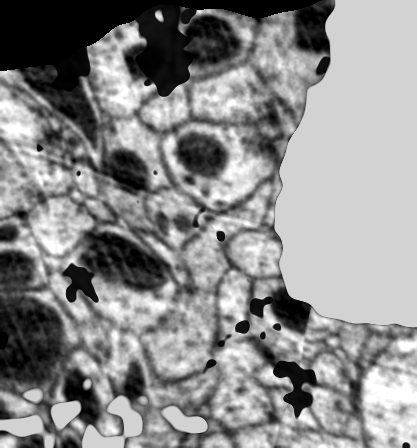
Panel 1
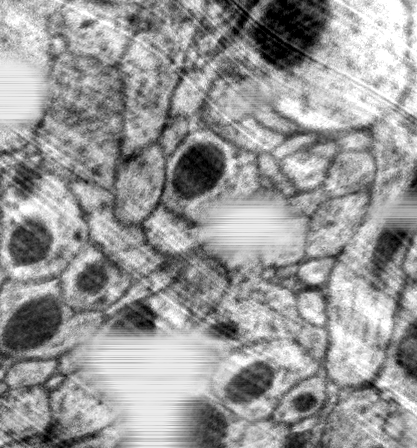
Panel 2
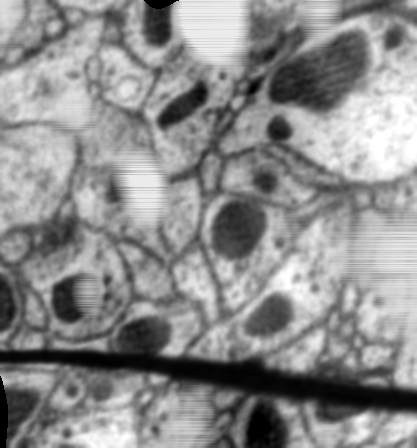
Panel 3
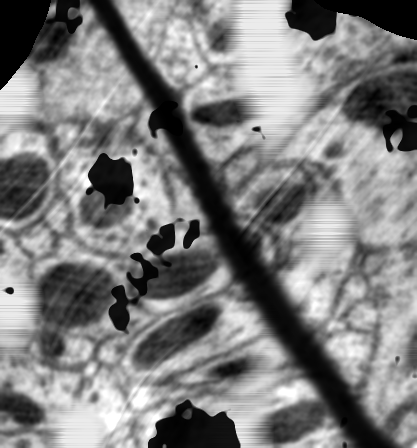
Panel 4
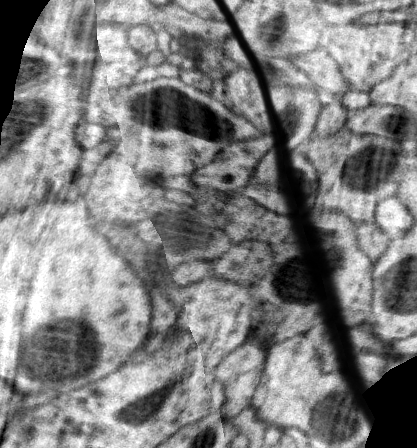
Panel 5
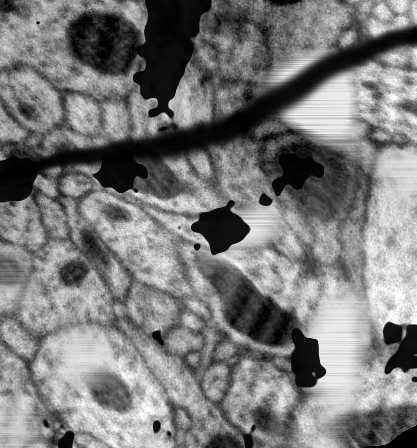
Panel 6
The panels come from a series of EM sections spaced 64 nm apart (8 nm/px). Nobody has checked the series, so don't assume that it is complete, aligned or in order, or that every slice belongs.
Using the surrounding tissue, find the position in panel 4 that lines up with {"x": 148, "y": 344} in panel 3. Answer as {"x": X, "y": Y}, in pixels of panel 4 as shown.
{"x": 172, "y": 284}

